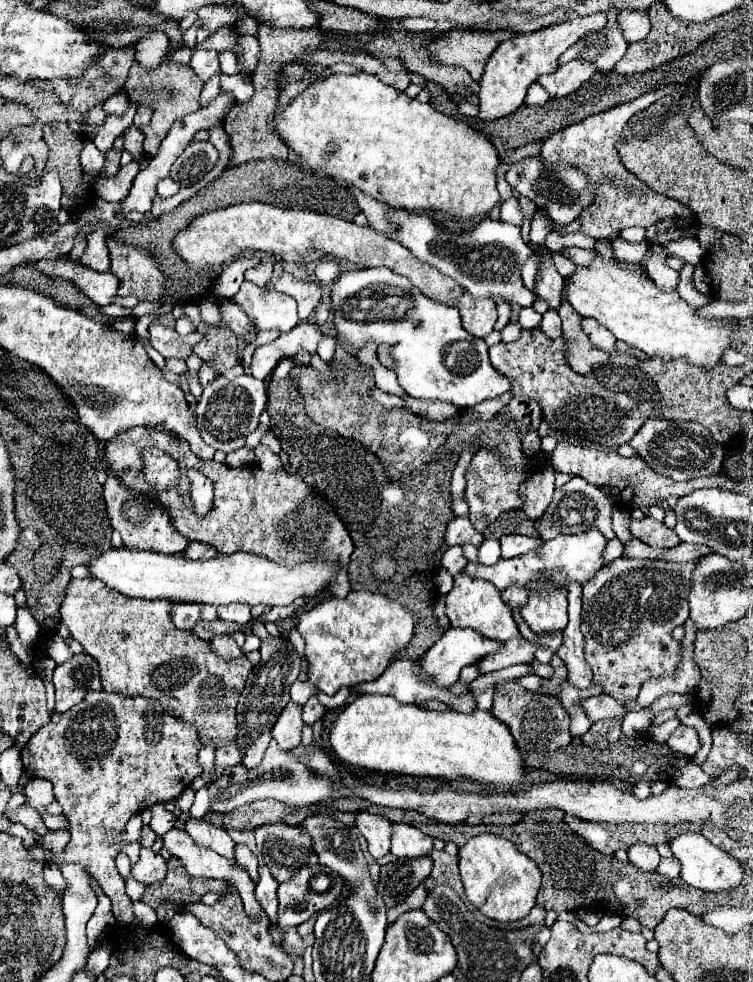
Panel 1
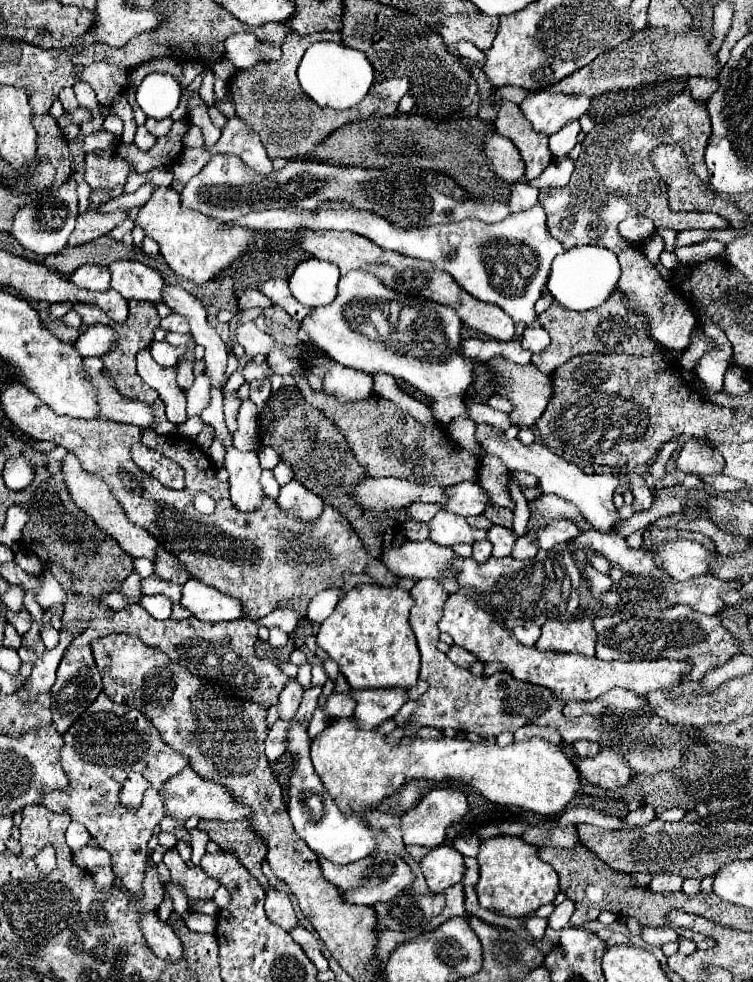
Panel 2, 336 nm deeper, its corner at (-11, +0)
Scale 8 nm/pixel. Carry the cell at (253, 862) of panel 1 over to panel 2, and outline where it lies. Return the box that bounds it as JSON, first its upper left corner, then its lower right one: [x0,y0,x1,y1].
[265,888,297,928]

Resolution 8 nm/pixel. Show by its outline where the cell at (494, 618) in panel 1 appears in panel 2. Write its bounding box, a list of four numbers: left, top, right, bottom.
[439,588,689,700]

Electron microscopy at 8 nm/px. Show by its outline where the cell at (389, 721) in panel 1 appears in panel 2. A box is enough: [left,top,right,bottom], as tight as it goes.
[311,720,579,816]

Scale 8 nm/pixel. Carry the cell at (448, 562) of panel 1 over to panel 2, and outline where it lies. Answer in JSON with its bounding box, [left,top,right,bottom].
[473,540,491,562]

